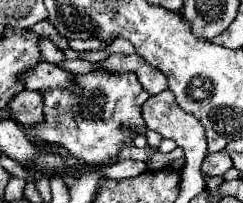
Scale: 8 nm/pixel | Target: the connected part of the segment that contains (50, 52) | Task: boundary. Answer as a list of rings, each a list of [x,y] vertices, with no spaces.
[[[41,38],[41,40],[39,40],[39,48],[41,48],[41,54],[43,54],[43,58],[45,58],[47,62],[59,64],[59,62],[65,62],[65,60],[67,60],[65,54],[63,54],[53,42],[49,42],[47,38]]]

